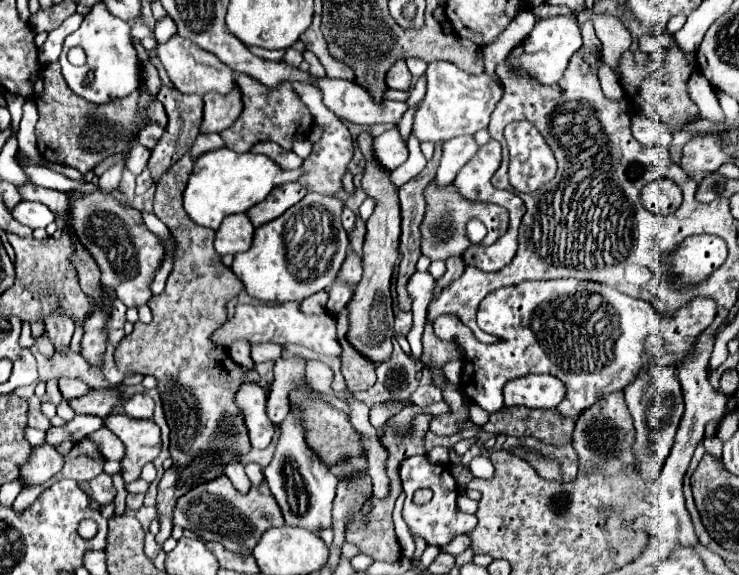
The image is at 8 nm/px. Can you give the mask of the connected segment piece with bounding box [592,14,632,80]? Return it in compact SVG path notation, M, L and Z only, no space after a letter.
M592 14L592 24L594 24L596 34L598 34L600 42L602 42L602 60L610 66L610 70L620 80L620 74L618 74L620 56L630 48L632 36L616 16Z

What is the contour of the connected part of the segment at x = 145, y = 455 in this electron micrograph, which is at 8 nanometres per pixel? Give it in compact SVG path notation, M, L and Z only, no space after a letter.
M112 414L106 420L106 428L116 434L126 446L124 482L138 480L144 464L152 462L160 454L160 428L152 420L136 420L126 414Z

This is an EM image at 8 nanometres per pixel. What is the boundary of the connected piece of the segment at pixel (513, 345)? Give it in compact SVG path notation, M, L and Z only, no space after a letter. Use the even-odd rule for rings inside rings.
M558 278L504 286L480 302L478 326L488 334L500 336L502 342L498 344L478 342L472 330L452 314L436 318L434 334L440 340L462 346L464 368L460 390L468 402L476 402L486 412L498 412L502 408L500 390L508 380L542 372L560 378L566 386L566 396L556 412L578 420L602 396L624 390L626 382L632 382L642 366L650 362L662 362L658 366L682 364L694 352L698 336L714 318L716 302L710 298L692 298L690 304L684 304L662 320L650 302L636 300L616 288L600 282ZM520 288L526 288L530 294L524 296ZM522 306L533 306L534 318L521 311Z

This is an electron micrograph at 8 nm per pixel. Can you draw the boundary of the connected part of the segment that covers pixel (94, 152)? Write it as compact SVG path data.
M52 62L42 70L34 90L34 102L40 114L36 124L36 144L44 160L66 164L86 174L106 156L122 152L128 132L132 132L132 120L140 96L138 90L126 98L114 100L112 104L88 104L88 100L72 94L68 84L64 84L58 62Z

